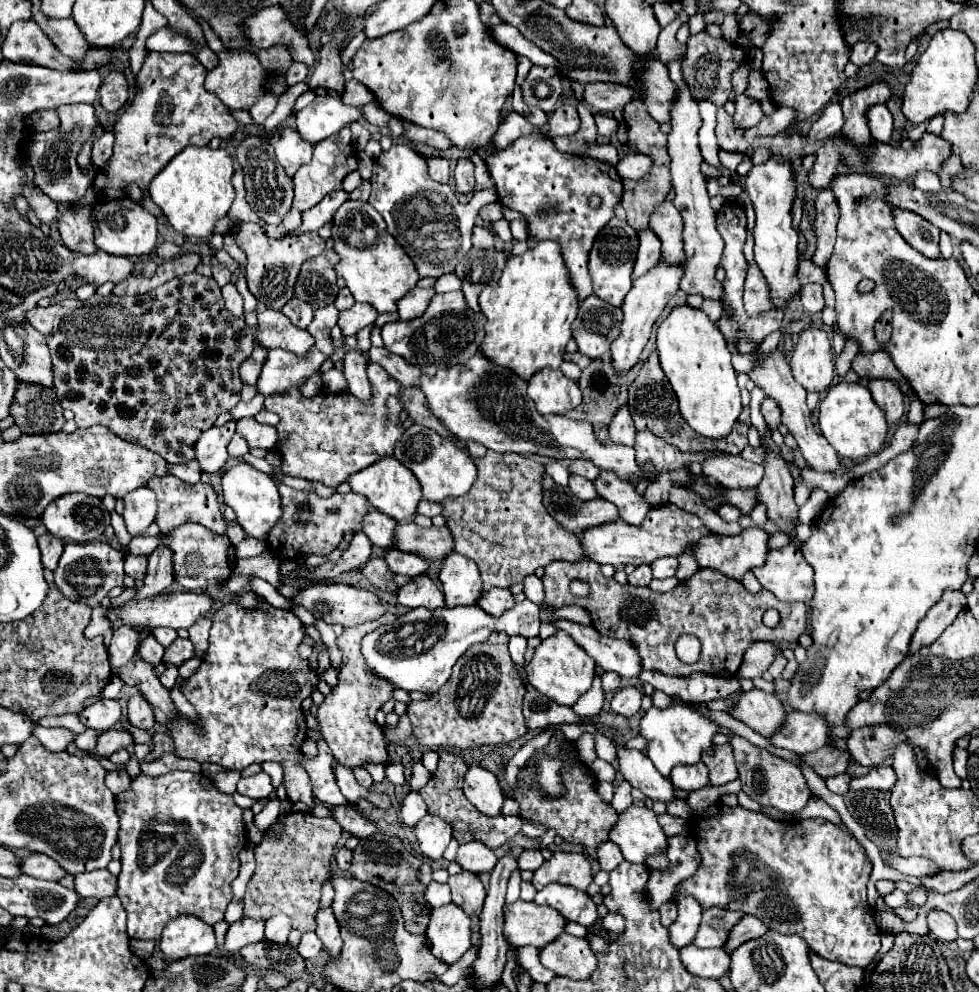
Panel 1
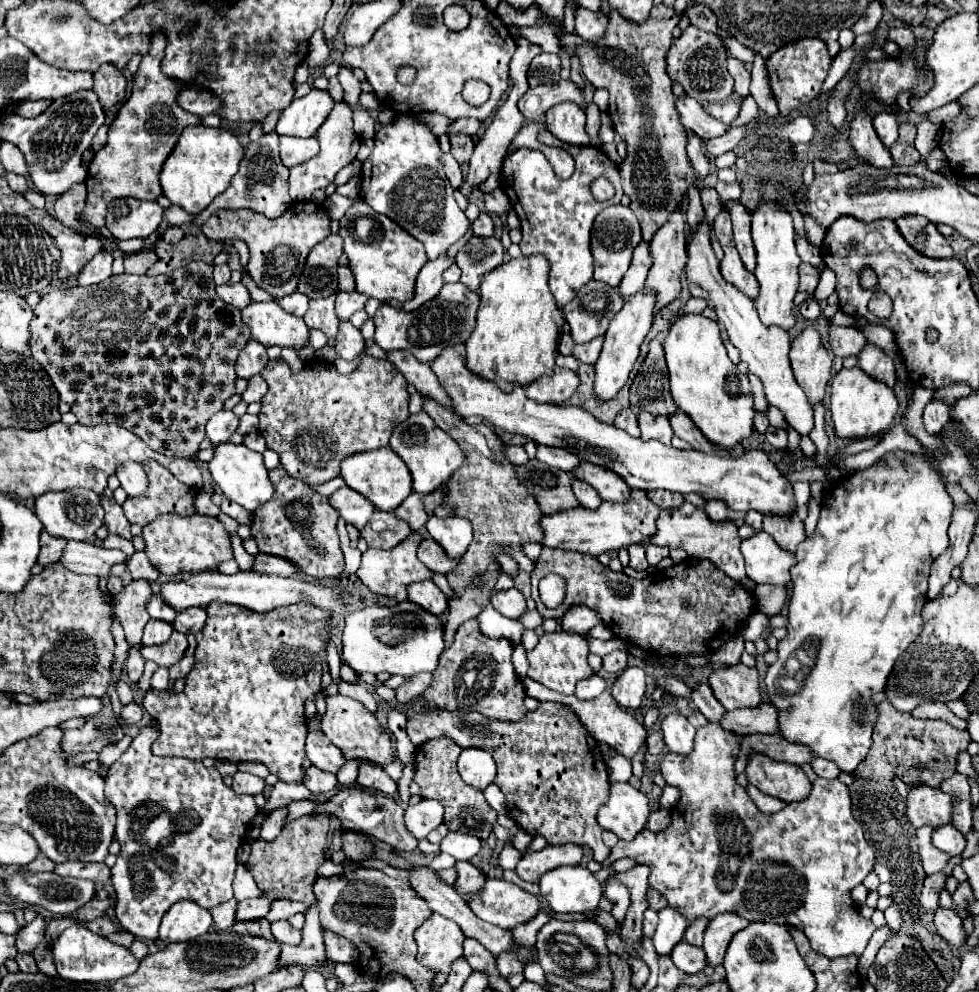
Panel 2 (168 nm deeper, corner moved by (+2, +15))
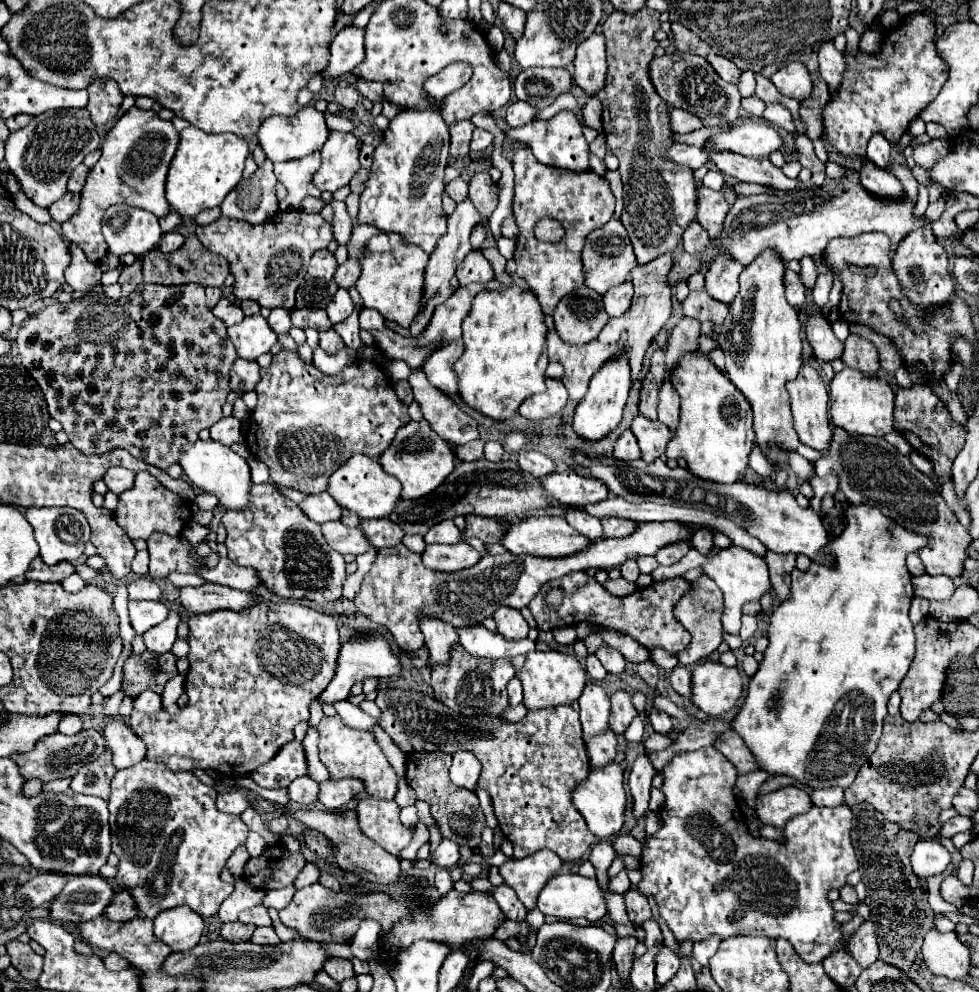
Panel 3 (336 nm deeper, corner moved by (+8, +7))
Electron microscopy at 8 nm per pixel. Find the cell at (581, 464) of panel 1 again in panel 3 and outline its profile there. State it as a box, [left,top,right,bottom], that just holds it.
[518,452,556,478]

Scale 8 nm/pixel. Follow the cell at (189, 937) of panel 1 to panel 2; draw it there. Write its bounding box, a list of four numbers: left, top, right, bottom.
[158,900,212,944]

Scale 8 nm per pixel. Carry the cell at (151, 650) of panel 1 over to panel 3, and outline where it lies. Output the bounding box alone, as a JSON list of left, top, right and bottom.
[142,612,180,652]

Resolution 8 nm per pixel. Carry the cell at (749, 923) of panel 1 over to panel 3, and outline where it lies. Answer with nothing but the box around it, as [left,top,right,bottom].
[694,936,722,966]

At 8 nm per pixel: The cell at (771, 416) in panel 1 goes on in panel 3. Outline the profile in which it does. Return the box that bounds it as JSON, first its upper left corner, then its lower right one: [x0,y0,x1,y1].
[788,452,814,480]

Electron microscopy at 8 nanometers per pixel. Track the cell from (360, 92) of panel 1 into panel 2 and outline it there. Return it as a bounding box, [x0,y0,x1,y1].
[290,102,360,200]

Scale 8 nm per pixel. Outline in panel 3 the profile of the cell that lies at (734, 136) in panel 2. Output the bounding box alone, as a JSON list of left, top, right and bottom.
[666,144,710,170]

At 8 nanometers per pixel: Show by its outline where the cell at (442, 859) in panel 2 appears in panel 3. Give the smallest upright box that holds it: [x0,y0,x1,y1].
[434,870,452,894]

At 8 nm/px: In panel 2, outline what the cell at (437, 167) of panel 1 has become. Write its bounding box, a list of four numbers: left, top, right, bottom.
[442,152,462,190]

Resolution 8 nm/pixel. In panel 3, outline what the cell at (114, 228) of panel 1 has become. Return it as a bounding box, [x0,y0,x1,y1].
[102,206,162,256]

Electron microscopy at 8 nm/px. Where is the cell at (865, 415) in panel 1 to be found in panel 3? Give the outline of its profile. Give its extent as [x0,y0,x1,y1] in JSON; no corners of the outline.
[830,368,894,436]

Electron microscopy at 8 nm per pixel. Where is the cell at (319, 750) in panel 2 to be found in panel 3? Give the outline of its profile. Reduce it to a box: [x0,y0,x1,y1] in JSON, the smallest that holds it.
[251,740,308,788]

